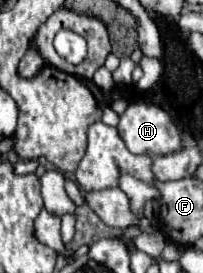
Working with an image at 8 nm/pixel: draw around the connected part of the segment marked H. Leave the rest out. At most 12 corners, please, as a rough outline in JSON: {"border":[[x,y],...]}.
{"border":[[133,102],[119,136],[133,154],[171,154],[181,136],[171,114]]}

